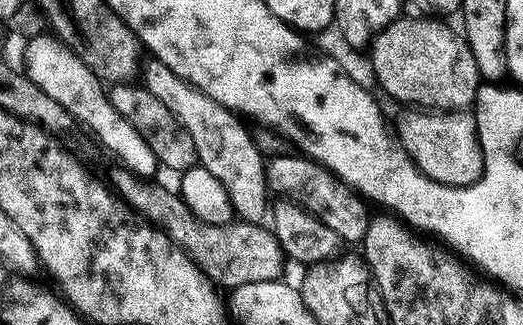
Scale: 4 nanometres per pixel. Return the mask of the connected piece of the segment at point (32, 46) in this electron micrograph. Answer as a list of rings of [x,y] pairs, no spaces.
[[[41,32],[27,39],[24,58],[24,71],[28,79],[36,84],[45,92],[46,96],[50,96],[52,100],[56,100],[61,104],[65,111],[73,118],[84,122],[98,136],[99,140],[116,154],[123,162],[123,167],[135,174],[137,177],[153,177],[155,170],[159,169],[159,162],[150,151],[150,146],[142,140],[138,132],[134,130],[134,126],[130,124],[117,109],[110,104],[107,89],[105,88],[103,79],[100,79],[95,72],[76,54],[76,51],[68,46],[65,42],[50,32]]]

